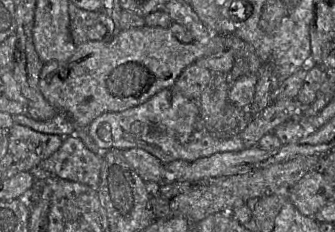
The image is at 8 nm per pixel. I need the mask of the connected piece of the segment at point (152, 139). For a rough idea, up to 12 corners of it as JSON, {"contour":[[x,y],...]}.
{"contour":[[171,89],[103,113],[74,135],[94,153],[138,148],[163,165],[245,148],[201,125],[181,143]]}

